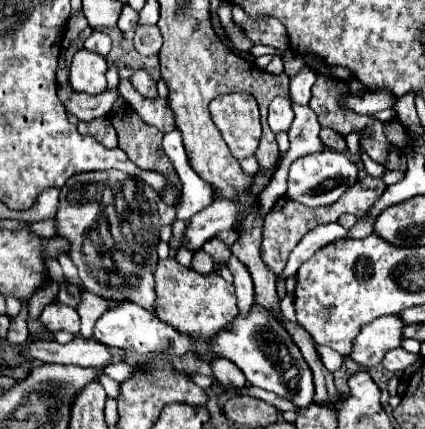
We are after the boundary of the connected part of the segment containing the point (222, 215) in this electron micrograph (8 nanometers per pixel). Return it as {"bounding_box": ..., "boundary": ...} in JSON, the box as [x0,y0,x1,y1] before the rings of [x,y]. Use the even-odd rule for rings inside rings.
{"bounding_box":[183,199,237,251],"boundary":[[[217,199],[189,219],[183,245],[189,251],[199,251],[203,243],[207,243],[217,235],[217,231],[231,229],[235,221],[237,221],[237,203],[221,203],[221,199]]]}

